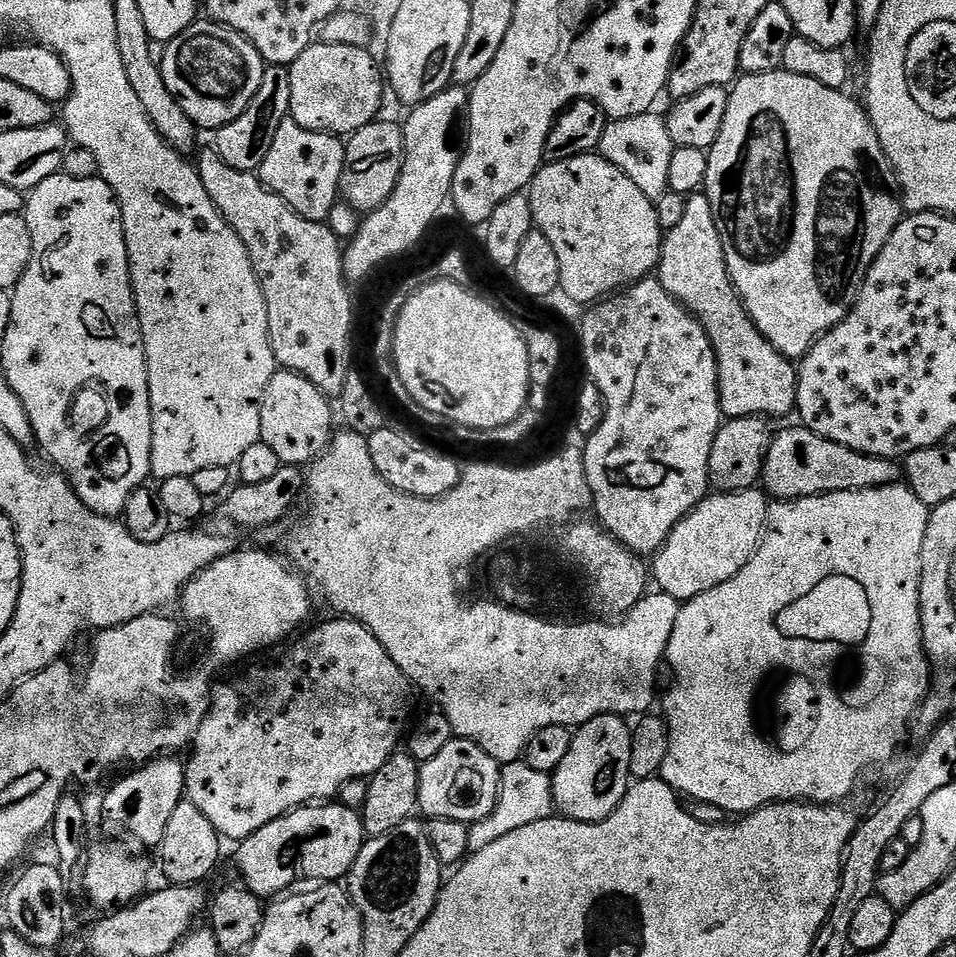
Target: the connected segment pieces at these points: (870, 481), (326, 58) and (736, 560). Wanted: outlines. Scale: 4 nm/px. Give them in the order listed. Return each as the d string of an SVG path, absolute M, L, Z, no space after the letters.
M795 427L785 432L777 431L768 447L762 488L769 497L777 501L801 500L836 491L858 491L901 483L902 468L897 461L855 452L814 434L809 428Z
M313 42L288 68L290 74L290 116L306 130L332 133L339 138L362 130L381 115L380 107L386 96L386 80L382 68L376 65L368 48L348 45L330 45Z
M759 487L705 496L692 513L674 526L670 538L655 553L655 587L683 602L734 578L760 545L769 505L769 497Z

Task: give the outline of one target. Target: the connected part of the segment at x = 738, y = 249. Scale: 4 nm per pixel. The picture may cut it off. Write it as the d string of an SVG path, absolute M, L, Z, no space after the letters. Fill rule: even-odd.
M783 70L753 76L741 75L731 85L722 130L714 146L707 149L708 165L702 192L714 210L732 285L736 287L736 293L740 295L740 301L743 302L748 316L770 342L770 346L774 346L774 350L778 350L787 360L793 362L804 357L812 349L815 340L819 340L847 318L860 296L870 266L878 258L882 246L886 246L890 234L894 234L894 230L906 215L904 193L900 190L896 171L878 142L878 134L874 130L865 105L859 99L851 100L848 94L839 88L822 86L822 82L814 82L814 78L802 78L798 74L790 74Z

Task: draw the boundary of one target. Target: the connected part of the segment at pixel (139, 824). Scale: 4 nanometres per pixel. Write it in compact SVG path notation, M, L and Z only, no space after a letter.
M165 754L147 764L137 767L125 780L120 780L104 796L104 808L108 816L124 832L129 832L140 844L159 846L170 814L178 810L180 801L185 799L184 773L186 764L183 759L175 760L175 755Z

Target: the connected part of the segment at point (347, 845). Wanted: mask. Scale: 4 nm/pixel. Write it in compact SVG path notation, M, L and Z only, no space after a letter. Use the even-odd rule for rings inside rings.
M320 802L315 806L294 808L285 816L279 816L274 822L262 826L262 830L250 834L237 847L240 848L236 852L236 864L240 867L239 879L252 893L261 898L276 898L287 893L291 889L288 887L299 876L316 880L312 882L340 882L352 871L365 839L363 815L359 811L347 808L344 804Z

